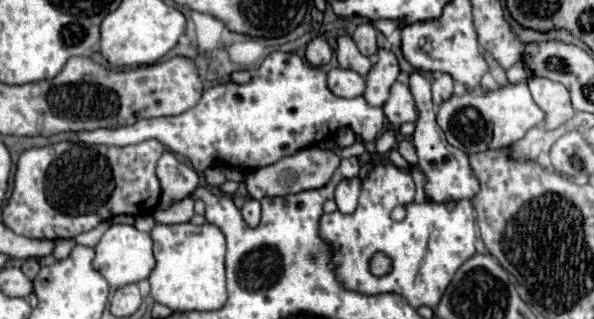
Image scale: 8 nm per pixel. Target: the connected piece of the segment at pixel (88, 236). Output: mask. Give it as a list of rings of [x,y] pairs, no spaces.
[[[102,221],[98,227],[94,227],[92,231],[88,231],[88,233],[80,233],[74,241],[78,243],[78,245],[86,245],[86,247],[94,247],[98,241],[100,241],[100,237],[102,237],[102,233],[108,229],[112,225],[112,221]]]

